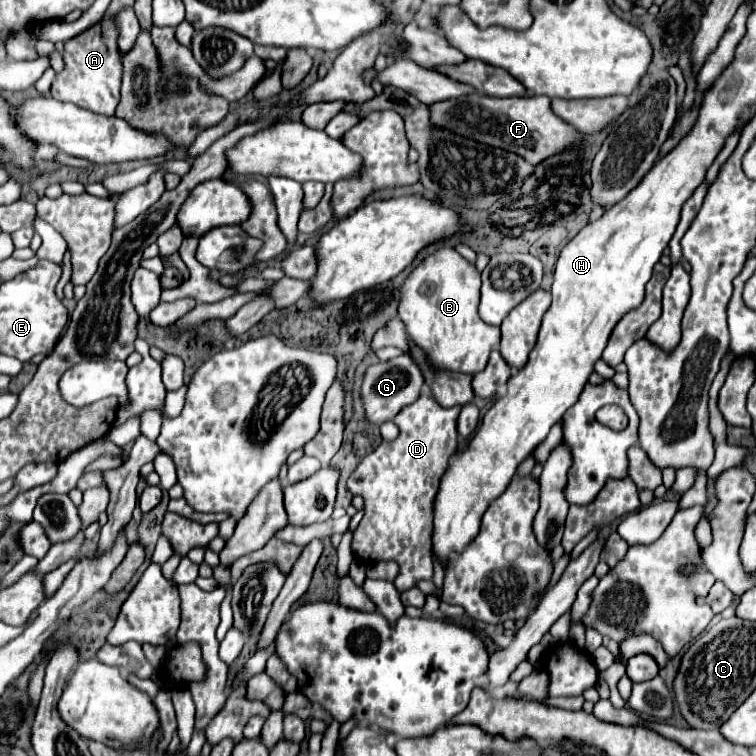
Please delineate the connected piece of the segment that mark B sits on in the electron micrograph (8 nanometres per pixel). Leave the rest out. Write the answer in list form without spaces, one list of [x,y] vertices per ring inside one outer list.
[[[442,245],[434,253],[424,257],[420,265],[414,267],[412,273],[404,279],[400,289],[398,317],[404,321],[410,339],[426,351],[428,359],[436,367],[474,375],[486,367],[490,351],[496,349],[500,343],[500,327],[486,325],[478,315],[478,305],[480,305],[480,271],[476,269],[474,263],[466,261],[456,249]]]

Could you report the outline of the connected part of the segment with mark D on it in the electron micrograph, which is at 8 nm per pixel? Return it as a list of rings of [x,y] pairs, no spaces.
[[[424,389],[412,405],[402,407],[394,417],[400,435],[394,441],[382,441],[358,463],[348,479],[352,495],[364,497],[366,511],[354,531],[352,551],[364,565],[370,565],[370,561],[398,561],[400,575],[394,581],[398,591],[414,587],[418,579],[432,579],[432,501],[448,459],[458,445],[456,419],[460,409],[440,407]]]

